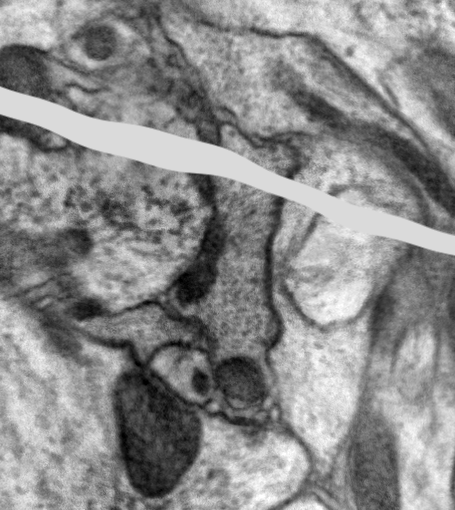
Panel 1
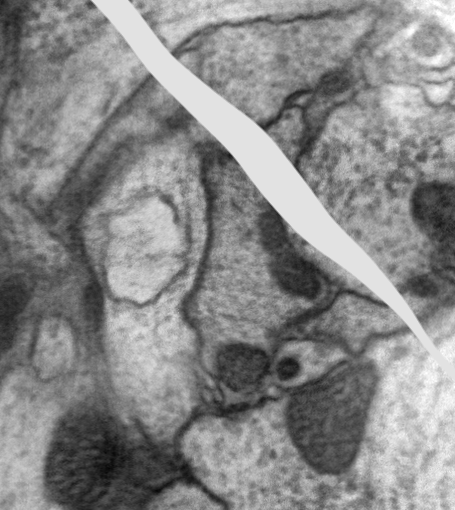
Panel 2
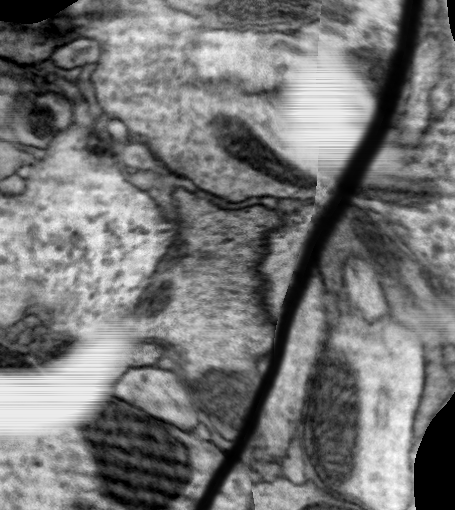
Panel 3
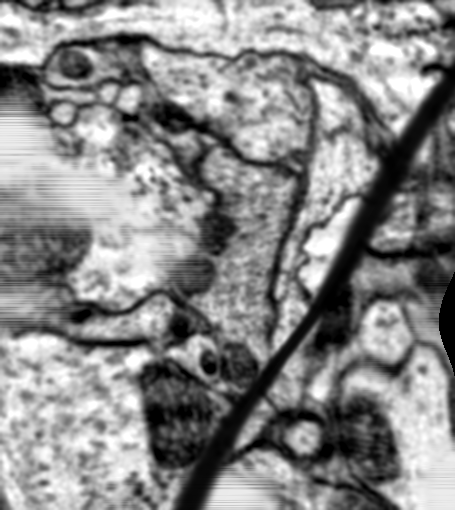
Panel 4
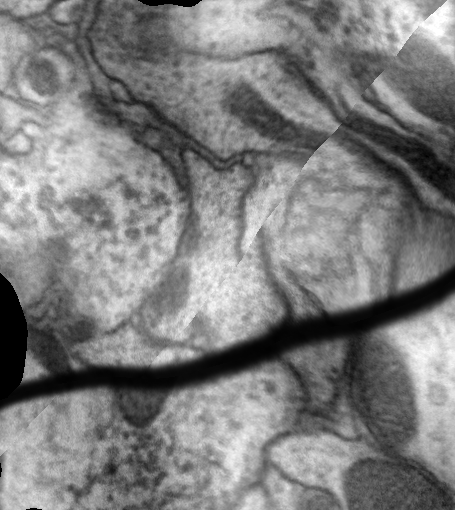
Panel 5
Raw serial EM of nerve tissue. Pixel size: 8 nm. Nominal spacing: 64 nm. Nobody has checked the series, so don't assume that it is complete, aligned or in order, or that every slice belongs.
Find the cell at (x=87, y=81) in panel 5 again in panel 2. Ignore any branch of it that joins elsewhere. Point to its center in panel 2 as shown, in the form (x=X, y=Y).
(x=395, y=59)

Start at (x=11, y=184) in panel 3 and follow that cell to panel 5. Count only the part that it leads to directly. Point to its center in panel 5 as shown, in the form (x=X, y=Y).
(x=20, y=144)

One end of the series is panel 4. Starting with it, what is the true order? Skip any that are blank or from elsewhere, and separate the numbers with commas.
4, 2, 1, 5, 3

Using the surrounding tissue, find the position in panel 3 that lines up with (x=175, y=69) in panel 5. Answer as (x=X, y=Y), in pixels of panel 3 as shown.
(x=176, y=105)

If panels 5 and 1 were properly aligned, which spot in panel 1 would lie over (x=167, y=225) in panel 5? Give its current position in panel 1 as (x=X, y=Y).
(x=190, y=226)

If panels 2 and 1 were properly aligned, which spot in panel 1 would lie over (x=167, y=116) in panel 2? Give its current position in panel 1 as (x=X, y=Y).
(x=331, y=104)

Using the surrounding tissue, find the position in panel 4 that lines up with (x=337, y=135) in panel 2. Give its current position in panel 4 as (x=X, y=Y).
(x=164, y=169)

